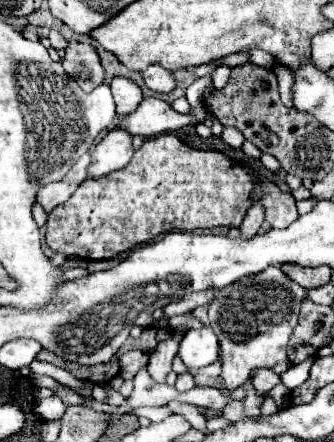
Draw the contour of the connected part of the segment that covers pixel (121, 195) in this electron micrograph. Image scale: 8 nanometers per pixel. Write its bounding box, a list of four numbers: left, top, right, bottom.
[47,134,299,260]

